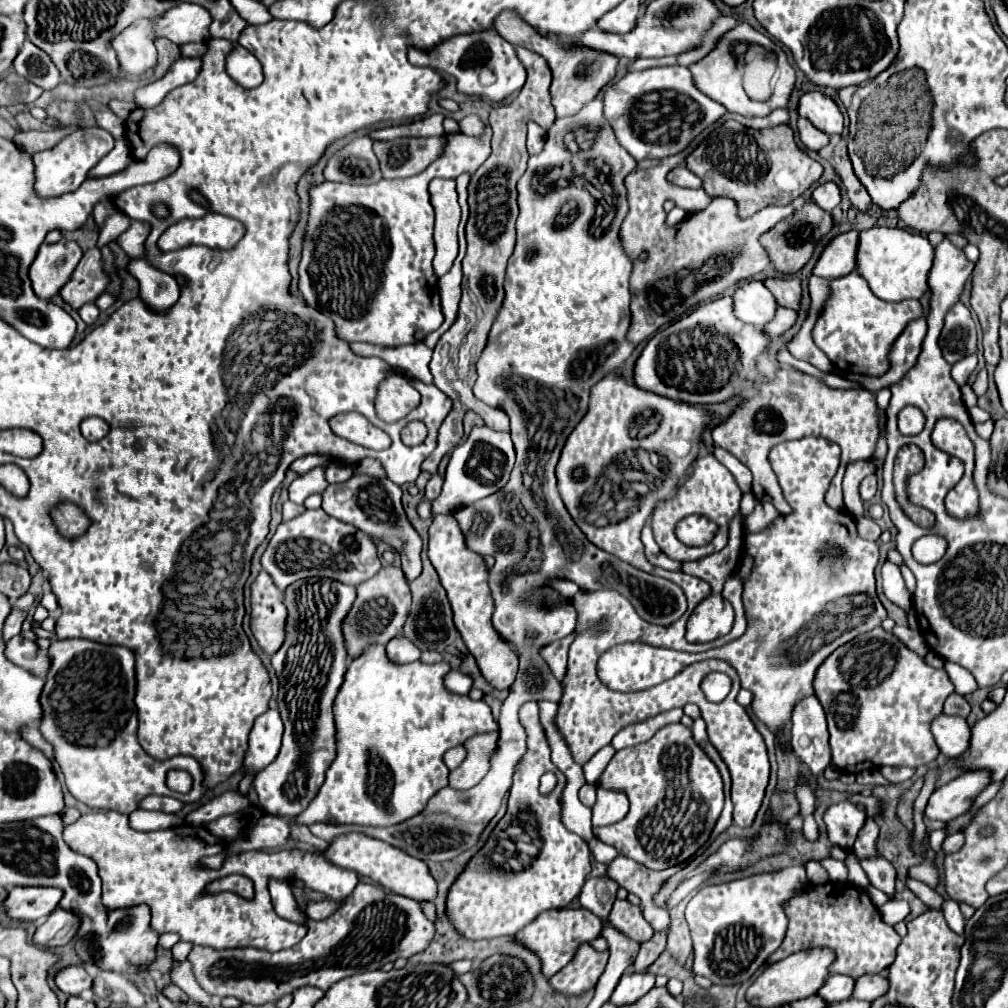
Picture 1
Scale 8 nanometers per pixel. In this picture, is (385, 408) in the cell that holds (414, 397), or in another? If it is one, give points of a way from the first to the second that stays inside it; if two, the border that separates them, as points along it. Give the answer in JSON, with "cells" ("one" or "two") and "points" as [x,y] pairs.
{"cells":"one","points":[[388,400]]}

